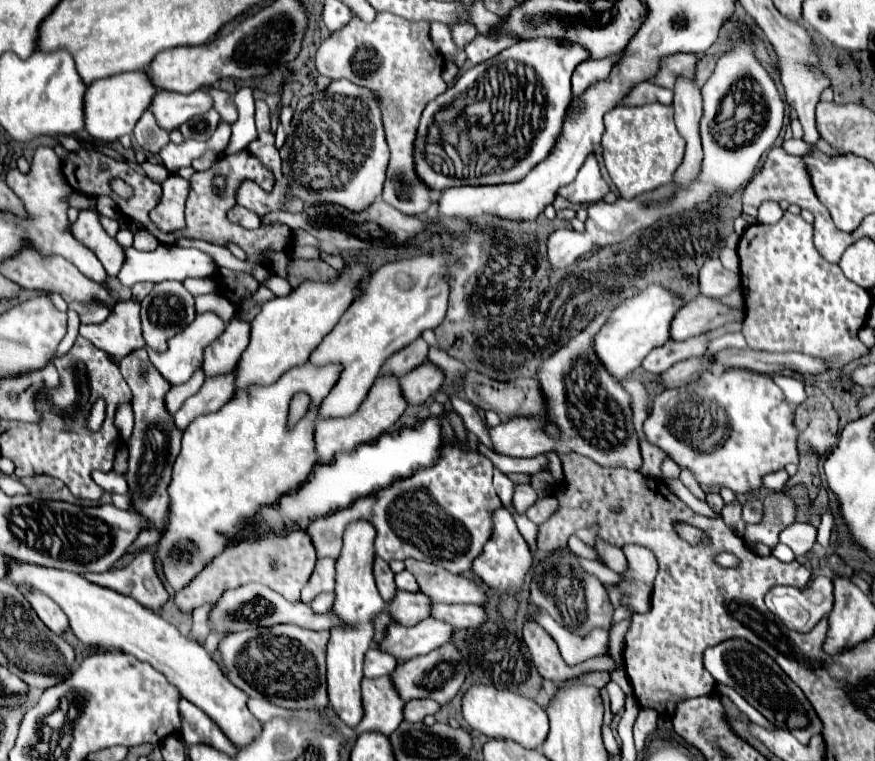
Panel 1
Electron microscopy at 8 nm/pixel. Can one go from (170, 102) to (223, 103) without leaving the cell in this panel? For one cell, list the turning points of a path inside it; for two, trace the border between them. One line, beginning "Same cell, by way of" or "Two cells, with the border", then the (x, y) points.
Two cells, with the border (199, 90), (205, 91), (207, 94), (209, 94), (213, 101), (213, 108)

